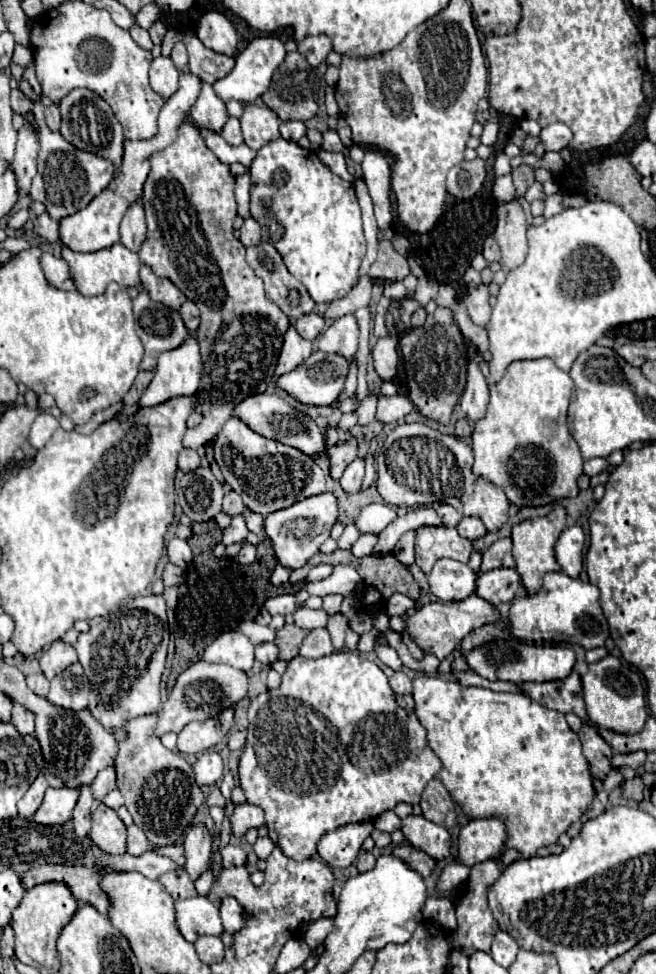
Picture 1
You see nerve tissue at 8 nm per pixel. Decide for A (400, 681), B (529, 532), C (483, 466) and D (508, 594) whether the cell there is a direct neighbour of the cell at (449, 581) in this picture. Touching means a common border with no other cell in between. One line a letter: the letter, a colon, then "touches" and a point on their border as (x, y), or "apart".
A: apart
B: apart
C: apart
D: touches (475, 583)

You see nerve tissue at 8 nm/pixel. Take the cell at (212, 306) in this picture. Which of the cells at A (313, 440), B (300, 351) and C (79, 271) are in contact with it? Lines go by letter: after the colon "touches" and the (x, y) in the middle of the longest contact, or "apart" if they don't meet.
A: touches (245, 398)
B: touches (280, 350)
C: touches (140, 258)

